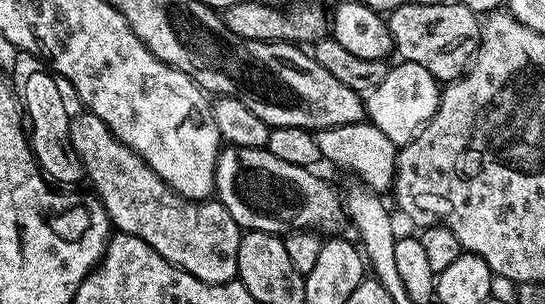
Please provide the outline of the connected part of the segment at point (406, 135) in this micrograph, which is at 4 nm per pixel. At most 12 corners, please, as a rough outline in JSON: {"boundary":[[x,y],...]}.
{"boundary":[[401,60],[364,97],[368,123],[398,146],[435,114],[442,85]]}

